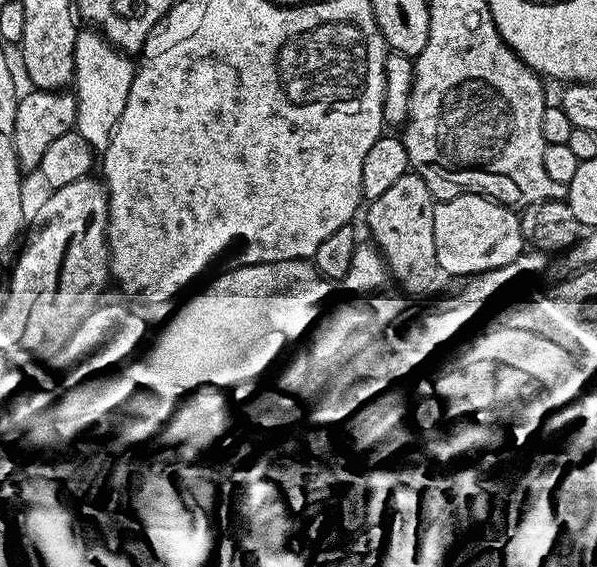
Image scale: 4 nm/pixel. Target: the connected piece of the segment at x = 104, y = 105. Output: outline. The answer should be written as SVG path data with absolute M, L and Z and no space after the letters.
M94 28L78 31L73 60L73 93L77 104L74 129L85 136L85 140L89 140L94 150L102 152L109 144L111 133L117 128L117 120L121 120L121 112L125 112L125 100L129 100L129 88L133 84L137 66L128 55L122 50L116 50Z

